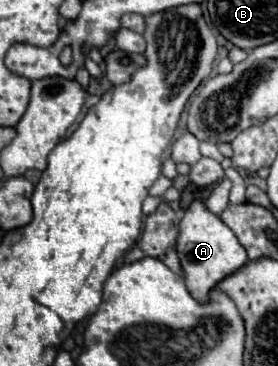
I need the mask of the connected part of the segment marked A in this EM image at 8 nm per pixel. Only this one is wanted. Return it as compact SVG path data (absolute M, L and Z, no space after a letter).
M194 201L186 209L180 221L180 235L176 249L186 287L190 295L196 297L196 301L208 301L208 293L220 281L224 281L224 277L230 277L232 273L236 273L236 269L242 269L248 263L246 249L238 243L232 229L224 225L218 215L210 213L202 201Z

